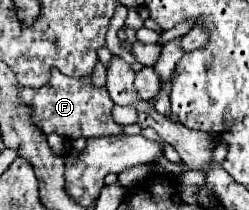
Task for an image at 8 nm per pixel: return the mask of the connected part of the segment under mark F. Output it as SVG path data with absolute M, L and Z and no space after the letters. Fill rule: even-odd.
M51 70L51 78L47 86L41 88L25 88L19 86L17 98L23 106L31 110L33 124L45 134L59 134L63 138L99 138L99 136L115 136L123 132L123 126L117 124L111 116L111 108L115 106L105 86L93 86L91 74L85 78L71 78L61 74L59 70Z

